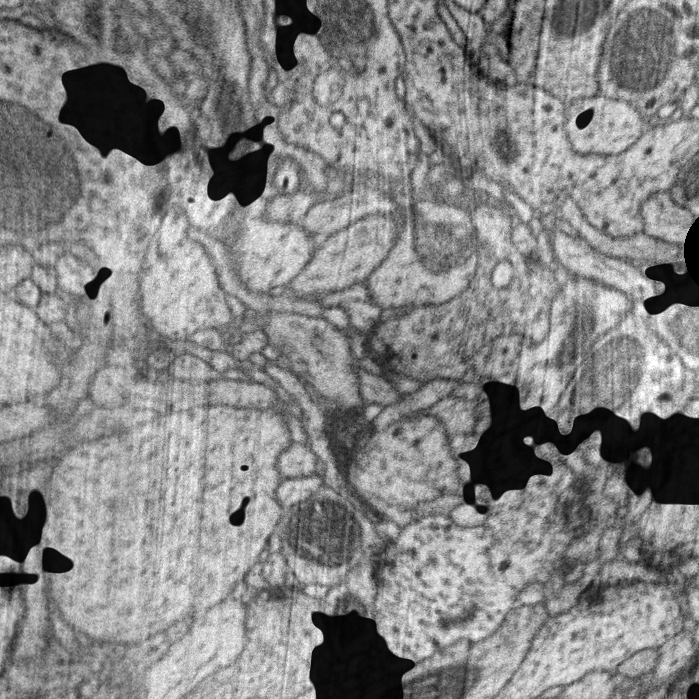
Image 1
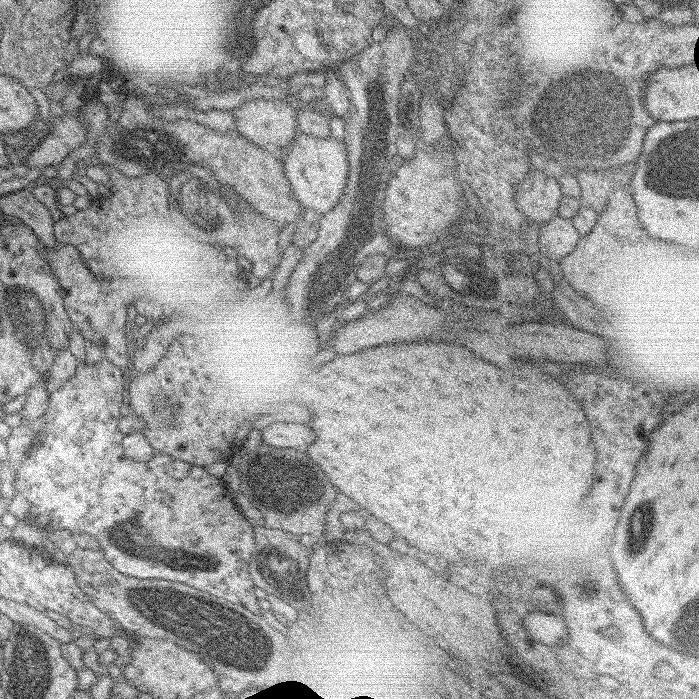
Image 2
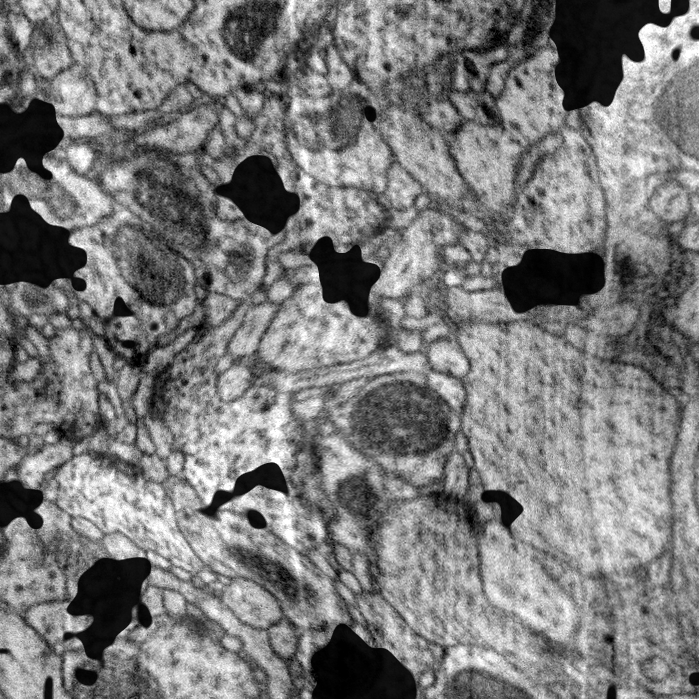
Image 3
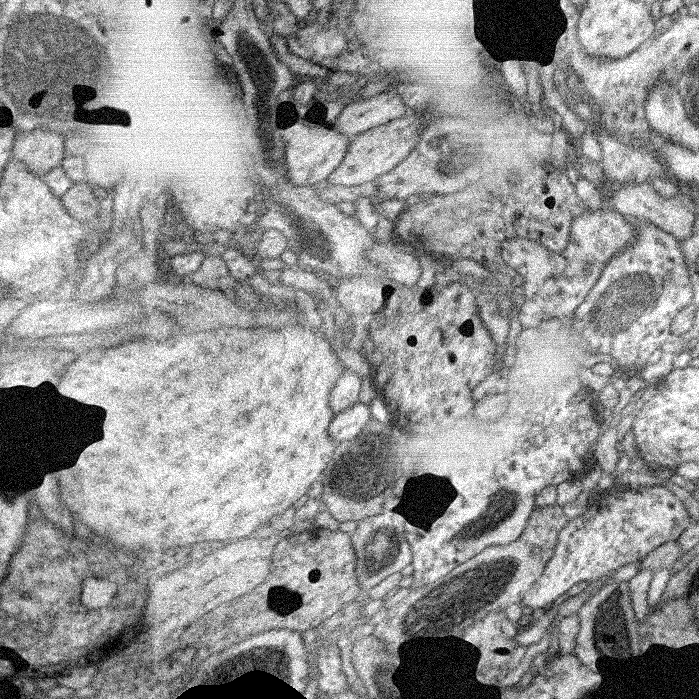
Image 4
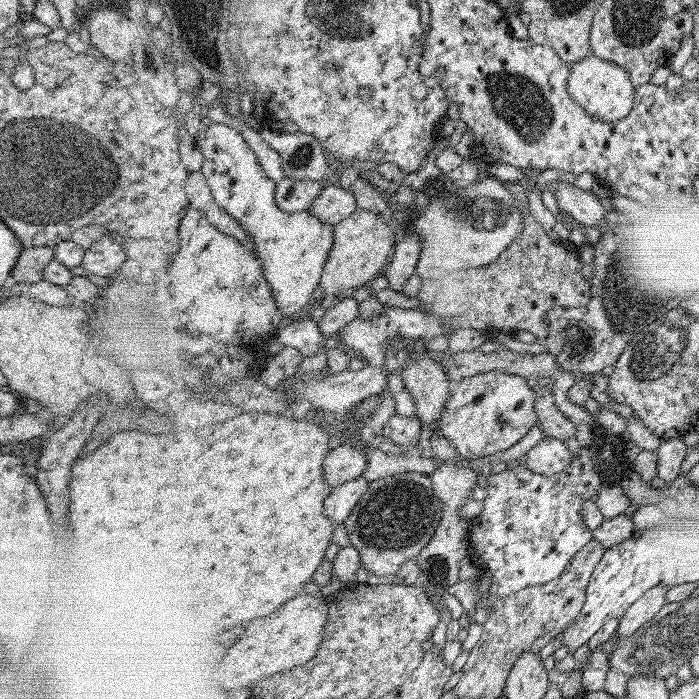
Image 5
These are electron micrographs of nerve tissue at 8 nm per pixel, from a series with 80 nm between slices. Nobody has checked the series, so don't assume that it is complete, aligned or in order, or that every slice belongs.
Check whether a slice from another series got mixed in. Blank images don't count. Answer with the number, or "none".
none

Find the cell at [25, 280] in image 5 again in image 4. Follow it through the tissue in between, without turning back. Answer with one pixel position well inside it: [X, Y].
[39, 151]

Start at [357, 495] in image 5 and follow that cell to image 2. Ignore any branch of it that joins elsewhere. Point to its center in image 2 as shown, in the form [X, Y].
[289, 435]

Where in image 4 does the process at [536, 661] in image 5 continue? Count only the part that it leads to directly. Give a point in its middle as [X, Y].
[491, 642]

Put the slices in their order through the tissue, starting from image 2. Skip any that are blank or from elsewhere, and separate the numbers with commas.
2, 4, 1, 3, 5

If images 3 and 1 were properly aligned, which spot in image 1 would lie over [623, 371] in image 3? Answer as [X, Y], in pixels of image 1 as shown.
[94, 450]

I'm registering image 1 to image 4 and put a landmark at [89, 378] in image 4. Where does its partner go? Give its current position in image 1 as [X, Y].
[82, 471]

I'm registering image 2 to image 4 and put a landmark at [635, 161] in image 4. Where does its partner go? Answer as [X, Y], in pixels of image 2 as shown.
[4, 198]

